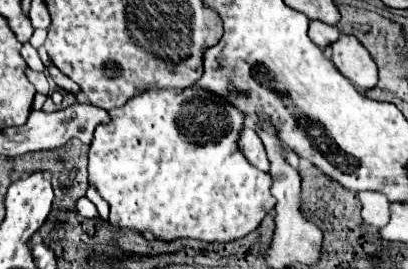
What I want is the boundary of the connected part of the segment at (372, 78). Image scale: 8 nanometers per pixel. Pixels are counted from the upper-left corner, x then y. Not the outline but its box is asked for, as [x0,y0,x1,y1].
[331,35,377,91]

